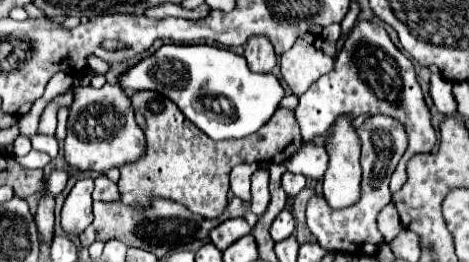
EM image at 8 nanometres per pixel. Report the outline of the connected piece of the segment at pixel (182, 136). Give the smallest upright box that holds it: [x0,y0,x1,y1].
[119,90,301,218]

